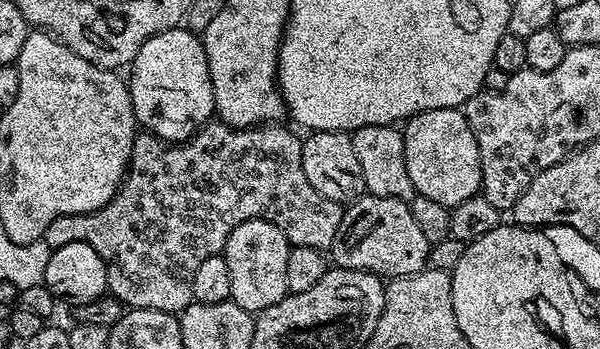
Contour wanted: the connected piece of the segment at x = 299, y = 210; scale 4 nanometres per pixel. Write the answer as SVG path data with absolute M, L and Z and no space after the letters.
M207 121L189 139L173 145L166 143L163 139L157 139L155 135L149 133L135 134L134 152L130 155L130 165L126 168L126 177L122 180L122 185L115 195L104 206L95 211L56 217L56 221L52 221L52 225L48 225L44 242L52 249L73 243L92 245L92 249L96 249L96 253L100 253L100 261L104 261L106 285L113 298L119 299L130 309L139 307L140 309L156 309L157 311L171 313L181 313L193 300L192 277L196 277L196 269L200 269L200 265L203 261L208 261L208 257L223 254L232 229L236 229L236 225L240 225L244 221L252 221L253 219L268 221L272 225L276 225L276 229L280 229L280 233L284 233L286 240L296 247L311 247L317 251L329 249L336 237L336 229L340 229L344 210L343 204L328 201L328 197L316 193L316 189L312 189L312 185L308 185L308 177L304 177L304 165L302 164L302 139L299 136L294 136L288 128L282 126L229 127L227 123L221 121Z

